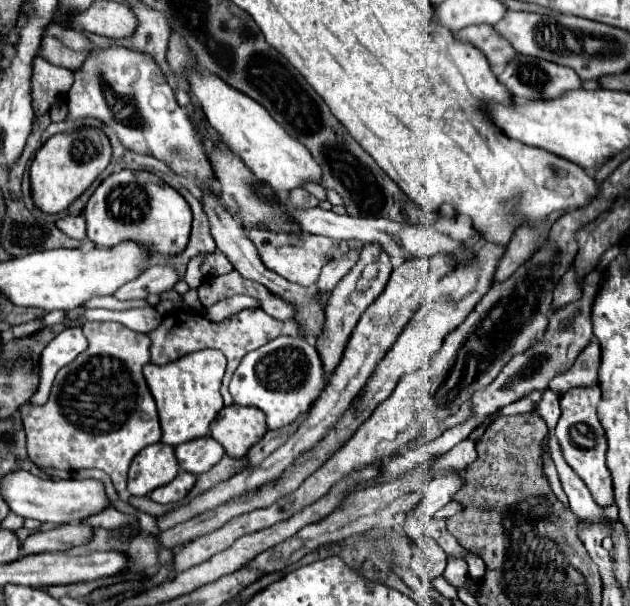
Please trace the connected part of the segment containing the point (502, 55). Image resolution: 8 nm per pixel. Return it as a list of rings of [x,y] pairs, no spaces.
[[[485,23],[461,29],[459,33],[455,33],[455,39],[477,47],[487,57],[495,75],[499,75],[503,71],[503,67],[517,55],[517,51],[511,47],[511,43],[507,39],[503,39],[501,35],[497,35],[493,31],[493,27],[485,25]]]

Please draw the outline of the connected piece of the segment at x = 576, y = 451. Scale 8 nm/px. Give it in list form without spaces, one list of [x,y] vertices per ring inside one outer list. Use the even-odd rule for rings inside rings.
[[[597,385],[591,387],[577,387],[569,389],[561,397],[561,417],[555,429],[555,435],[561,443],[563,457],[565,461],[575,469],[575,473],[587,483],[591,489],[593,499],[597,505],[607,507],[613,503],[613,481],[611,473],[605,463],[605,453],[607,453],[607,437],[605,431],[597,419],[597,405],[601,401],[601,389]]]

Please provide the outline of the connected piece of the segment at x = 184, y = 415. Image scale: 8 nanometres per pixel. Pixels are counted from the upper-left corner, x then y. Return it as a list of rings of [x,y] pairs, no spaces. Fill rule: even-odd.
[[[217,349],[195,351],[167,365],[153,365],[153,363],[145,365],[143,375],[157,403],[163,429],[161,437],[163,443],[175,447],[185,441],[209,435],[211,421],[223,409],[223,397],[219,393],[223,373],[225,373],[225,357]]]

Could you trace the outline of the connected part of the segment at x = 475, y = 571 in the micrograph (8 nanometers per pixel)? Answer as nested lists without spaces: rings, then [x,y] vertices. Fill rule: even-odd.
[[[467,551],[467,553],[465,553],[465,561],[467,561],[467,565],[469,565],[469,575],[471,575],[473,579],[481,579],[483,573],[486,571],[485,561],[481,559],[481,555]]]

